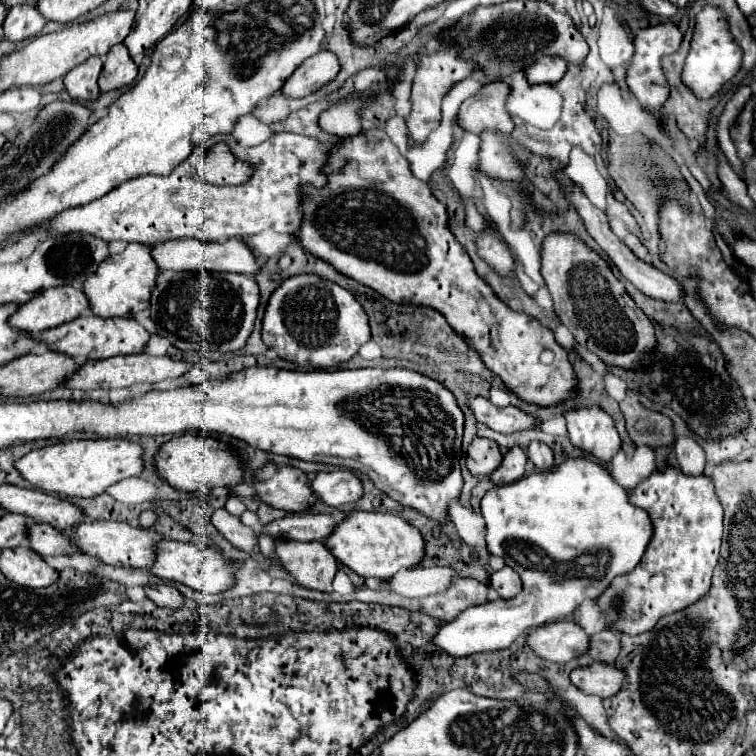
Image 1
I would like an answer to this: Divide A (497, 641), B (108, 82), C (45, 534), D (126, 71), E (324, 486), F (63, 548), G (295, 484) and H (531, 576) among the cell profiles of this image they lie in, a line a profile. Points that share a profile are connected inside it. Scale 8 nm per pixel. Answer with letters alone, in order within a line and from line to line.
A H
B D
C F
E
G

